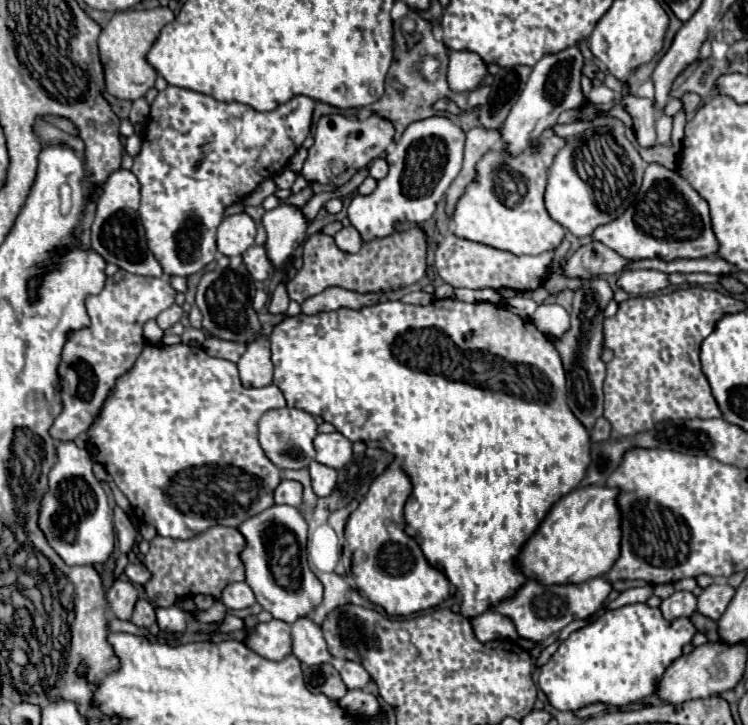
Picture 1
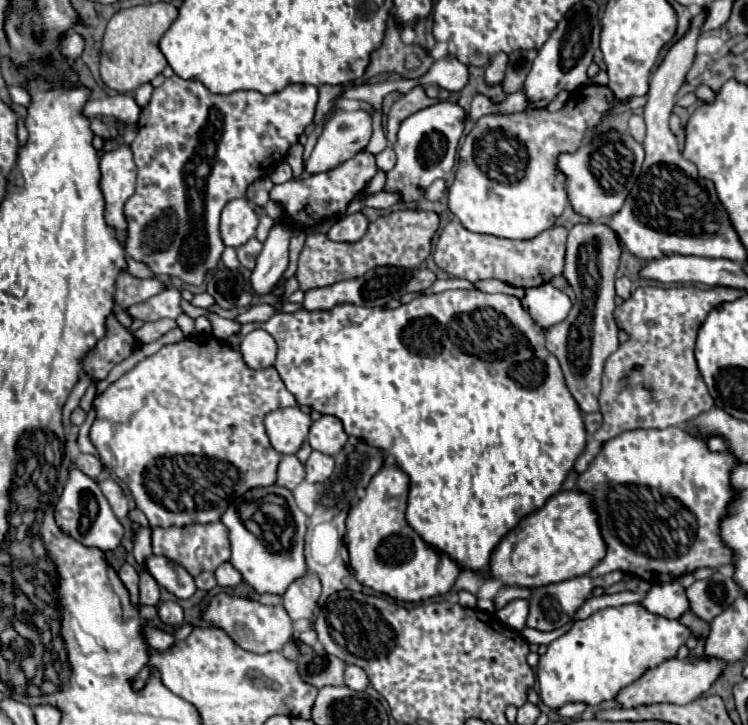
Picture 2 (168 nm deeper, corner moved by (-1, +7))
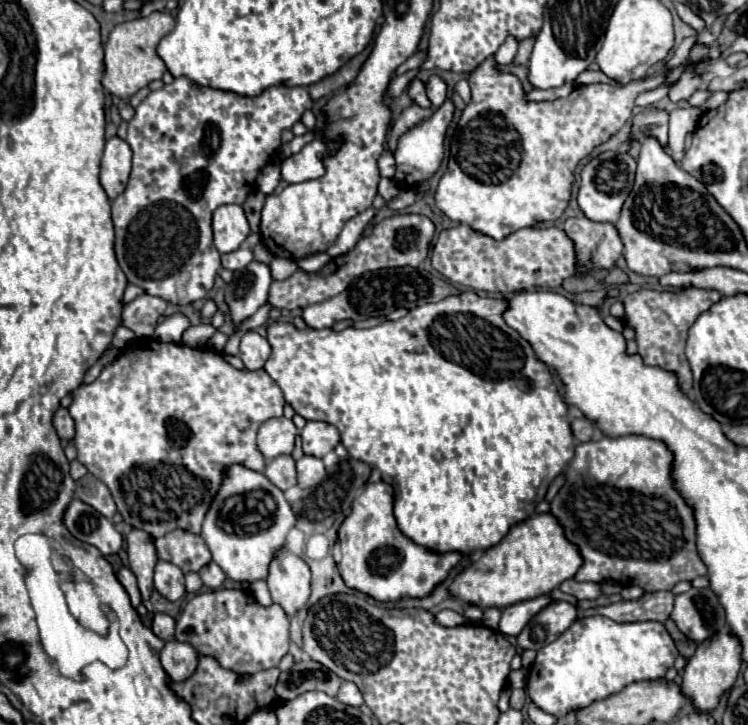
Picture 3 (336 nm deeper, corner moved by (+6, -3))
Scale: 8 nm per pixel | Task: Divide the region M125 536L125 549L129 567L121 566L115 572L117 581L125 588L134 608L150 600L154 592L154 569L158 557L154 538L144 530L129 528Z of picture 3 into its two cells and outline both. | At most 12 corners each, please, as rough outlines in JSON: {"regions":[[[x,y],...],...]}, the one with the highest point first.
{"regions":[[[129,528],[125,549],[142,602],[154,592],[154,538]],[[129,567],[115,573],[134,608],[142,604],[137,579]]]}

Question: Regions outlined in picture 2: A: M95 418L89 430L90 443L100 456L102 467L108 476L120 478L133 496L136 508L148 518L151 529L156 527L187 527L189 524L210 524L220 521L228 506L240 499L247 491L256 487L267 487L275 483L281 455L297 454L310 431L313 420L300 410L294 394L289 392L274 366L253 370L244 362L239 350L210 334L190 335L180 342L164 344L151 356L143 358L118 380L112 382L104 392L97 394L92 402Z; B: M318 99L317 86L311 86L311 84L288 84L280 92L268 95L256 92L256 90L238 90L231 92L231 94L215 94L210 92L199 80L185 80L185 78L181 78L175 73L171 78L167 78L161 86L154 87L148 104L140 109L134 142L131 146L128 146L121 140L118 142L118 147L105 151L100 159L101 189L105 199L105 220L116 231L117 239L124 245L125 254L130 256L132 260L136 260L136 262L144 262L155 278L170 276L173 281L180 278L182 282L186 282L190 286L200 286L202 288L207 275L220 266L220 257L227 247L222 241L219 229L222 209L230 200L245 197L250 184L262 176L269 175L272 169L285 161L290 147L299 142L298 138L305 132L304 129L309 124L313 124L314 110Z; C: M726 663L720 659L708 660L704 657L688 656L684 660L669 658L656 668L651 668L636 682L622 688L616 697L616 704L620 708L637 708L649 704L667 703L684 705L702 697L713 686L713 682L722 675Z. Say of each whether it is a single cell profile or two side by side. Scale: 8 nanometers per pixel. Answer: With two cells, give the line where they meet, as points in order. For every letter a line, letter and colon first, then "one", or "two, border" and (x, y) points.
A: two, border (296, 405), (278, 407), (270, 411), (263, 418), (264, 431), (269, 443), (281, 454)
B: two, border (131, 146), (136, 180), (134, 191), (123, 203), (126, 220), (126, 238), (123, 242)
C: one

